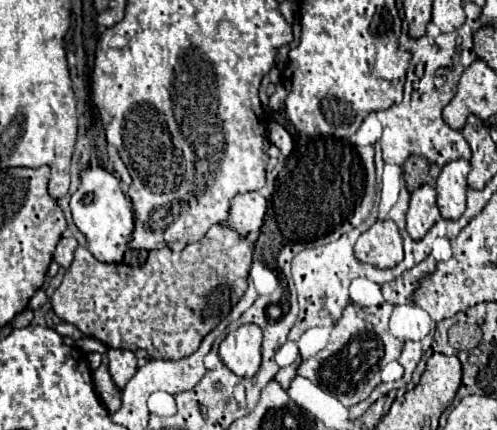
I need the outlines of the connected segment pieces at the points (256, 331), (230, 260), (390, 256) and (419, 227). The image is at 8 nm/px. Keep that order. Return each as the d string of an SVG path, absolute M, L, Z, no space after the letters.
M244 324L220 342L220 358L236 376L252 378L260 368L260 344L260 328Z
M222 224L212 226L202 240L180 252L152 250L140 268L100 262L88 248L78 246L70 270L52 296L52 310L60 320L78 326L84 336L92 336L108 348L132 352L144 348L150 358L180 360L194 354L204 336L240 300L250 262L248 240Z
M376 220L354 246L356 258L378 268L394 268L404 257L403 240L394 220Z
M424 184L414 190L410 196L410 210L406 214L406 230L412 240L420 240L440 218L434 186Z

